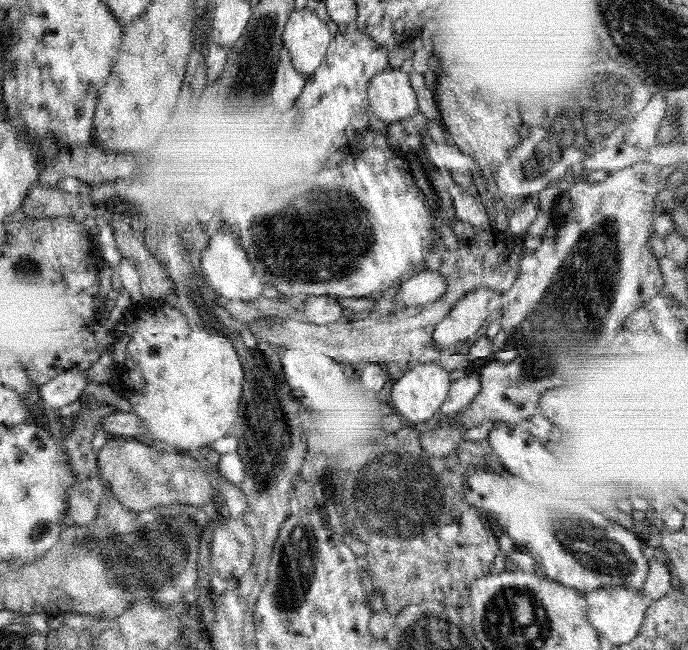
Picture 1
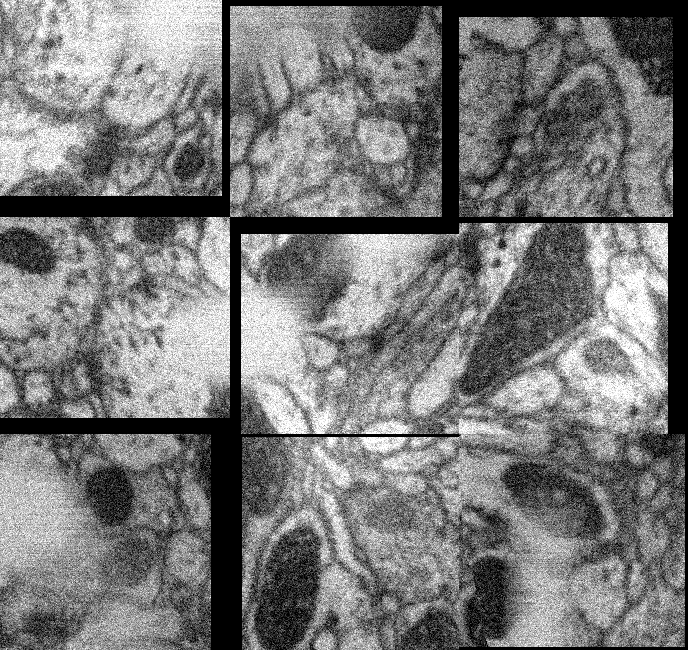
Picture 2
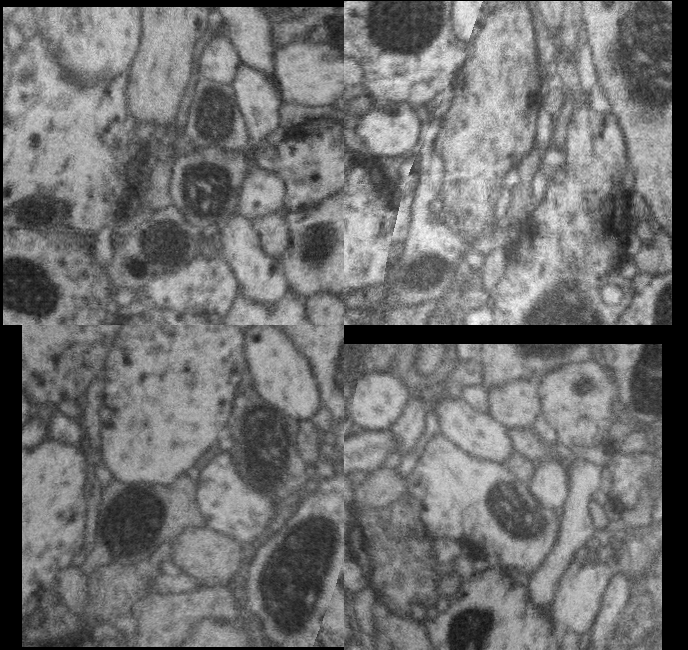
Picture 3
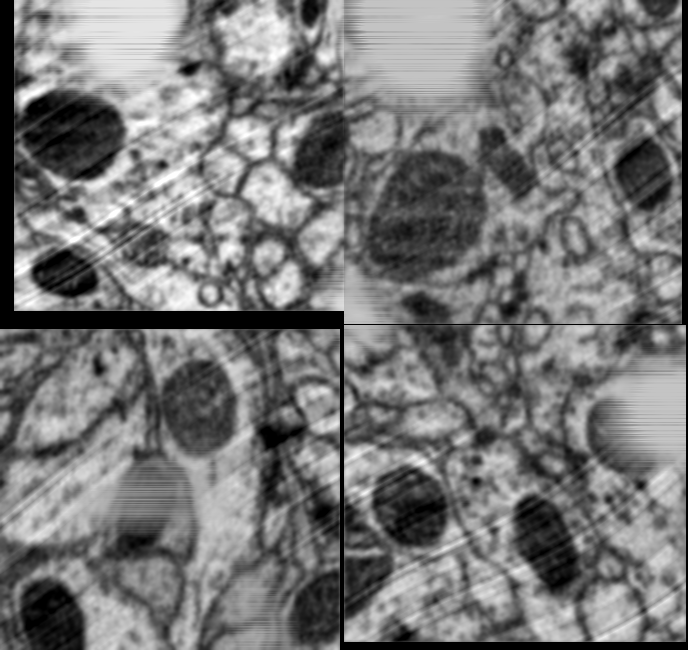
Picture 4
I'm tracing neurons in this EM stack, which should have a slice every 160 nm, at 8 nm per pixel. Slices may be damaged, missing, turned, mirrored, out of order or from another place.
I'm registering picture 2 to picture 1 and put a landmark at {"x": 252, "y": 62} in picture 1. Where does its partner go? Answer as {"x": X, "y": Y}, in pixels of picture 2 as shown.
{"x": 242, "y": 74}

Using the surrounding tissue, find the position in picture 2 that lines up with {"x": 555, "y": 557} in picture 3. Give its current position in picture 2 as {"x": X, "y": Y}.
{"x": 578, "y": 545}

